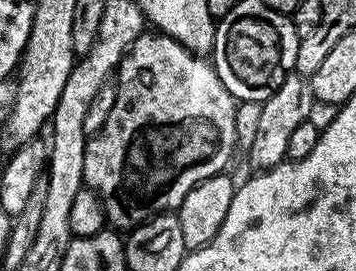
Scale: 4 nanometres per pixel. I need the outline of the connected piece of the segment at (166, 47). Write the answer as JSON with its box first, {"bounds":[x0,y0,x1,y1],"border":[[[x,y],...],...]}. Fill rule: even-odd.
{"bounds":[84,29,236,229],"border":[[[157,29],[147,30],[139,35],[138,40],[130,46],[126,56],[118,64],[116,86],[118,88],[116,105],[112,105],[112,113],[108,113],[108,121],[97,135],[91,135],[86,140],[84,183],[102,198],[102,203],[106,206],[106,221],[111,228],[133,229],[153,219],[155,215],[177,212],[184,197],[188,197],[188,193],[192,193],[192,189],[200,185],[200,181],[213,175],[223,174],[227,170],[226,162],[236,155],[236,100],[228,93],[228,89],[224,89],[220,77],[214,72],[213,62],[195,55],[183,43],[178,43],[171,35],[164,35]]]}

